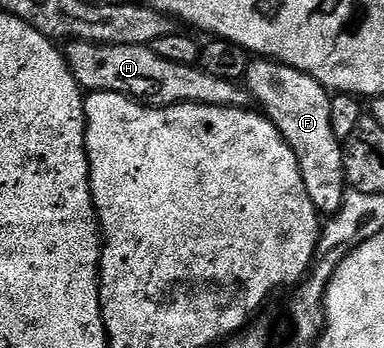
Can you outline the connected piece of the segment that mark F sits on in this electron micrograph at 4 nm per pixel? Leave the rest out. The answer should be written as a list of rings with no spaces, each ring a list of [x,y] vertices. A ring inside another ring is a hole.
[[[269,58],[251,59],[244,84],[251,97],[263,104],[261,107],[265,115],[270,117],[296,154],[300,174],[304,178],[304,190],[308,190],[312,206],[316,206],[323,217],[333,216],[340,210],[348,185],[342,153],[343,141],[332,134],[331,93],[320,82],[316,82],[316,78]]]

